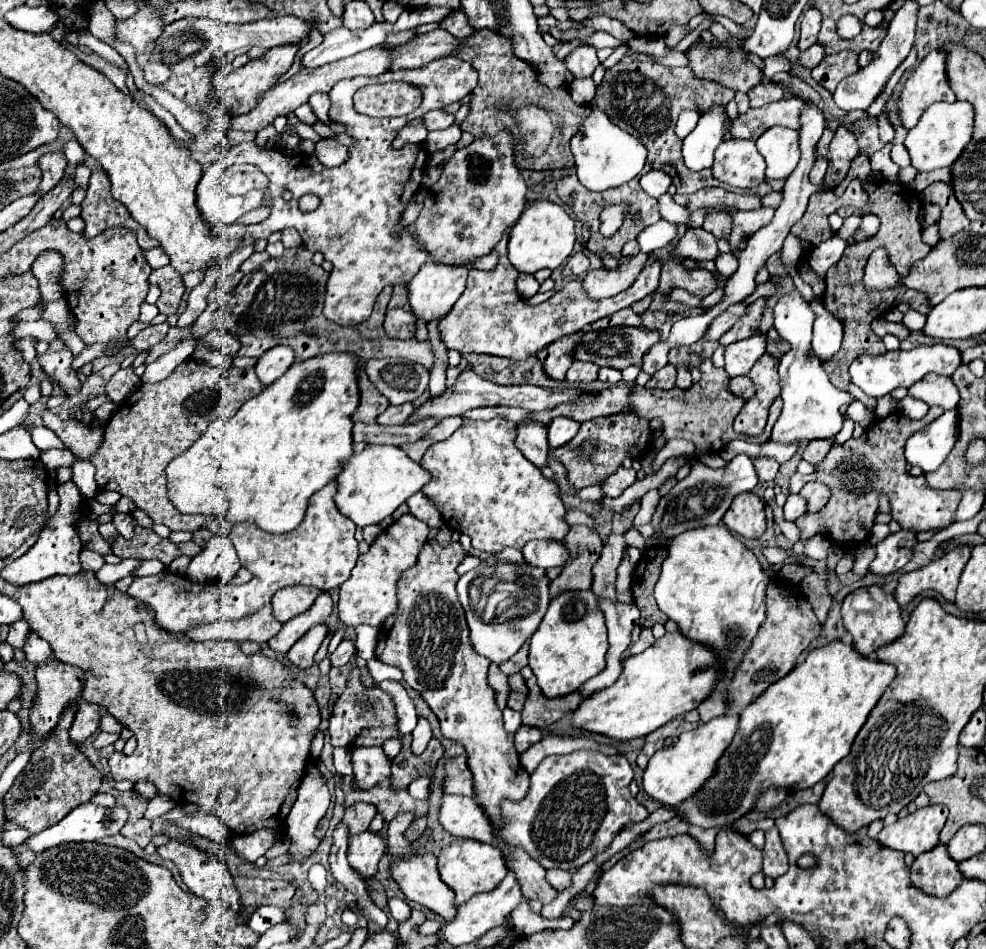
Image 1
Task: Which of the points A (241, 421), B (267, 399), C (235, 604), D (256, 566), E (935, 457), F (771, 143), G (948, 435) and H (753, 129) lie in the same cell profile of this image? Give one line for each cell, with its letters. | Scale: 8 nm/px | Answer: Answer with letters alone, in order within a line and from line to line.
A B
C D
E G
F
H

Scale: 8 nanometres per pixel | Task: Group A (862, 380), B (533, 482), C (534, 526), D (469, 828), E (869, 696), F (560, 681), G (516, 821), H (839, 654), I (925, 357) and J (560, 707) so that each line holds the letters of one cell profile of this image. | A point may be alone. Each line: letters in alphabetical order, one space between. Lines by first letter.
A I
B C
D
E H
F
G
J

